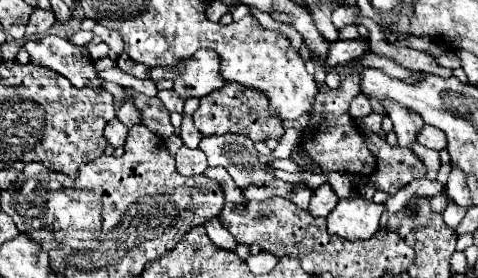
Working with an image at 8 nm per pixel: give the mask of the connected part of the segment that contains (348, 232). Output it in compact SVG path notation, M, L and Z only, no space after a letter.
M365 197L339 199L337 207L329 213L329 233L341 235L343 239L369 239L377 229L385 203L375 203Z

